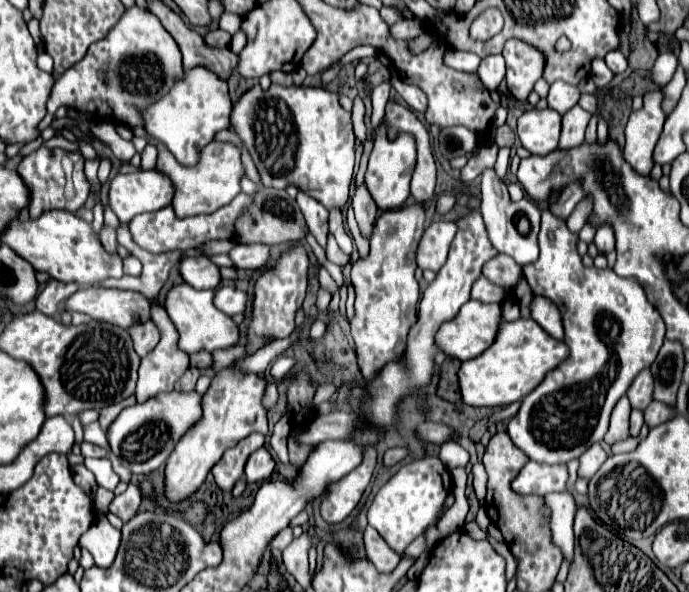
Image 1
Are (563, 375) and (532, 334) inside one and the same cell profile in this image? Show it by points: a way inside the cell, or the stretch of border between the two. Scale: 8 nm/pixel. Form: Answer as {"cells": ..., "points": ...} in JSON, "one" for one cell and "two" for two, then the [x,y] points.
{"cells":"two","points":[[522,401],[541,385],[548,372],[557,368],[564,360],[570,357],[568,345],[563,340]]}

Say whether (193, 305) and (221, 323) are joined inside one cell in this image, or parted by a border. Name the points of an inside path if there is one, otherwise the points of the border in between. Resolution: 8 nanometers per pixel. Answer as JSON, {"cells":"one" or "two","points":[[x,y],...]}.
{"cells":"one","points":[[206,318]]}

